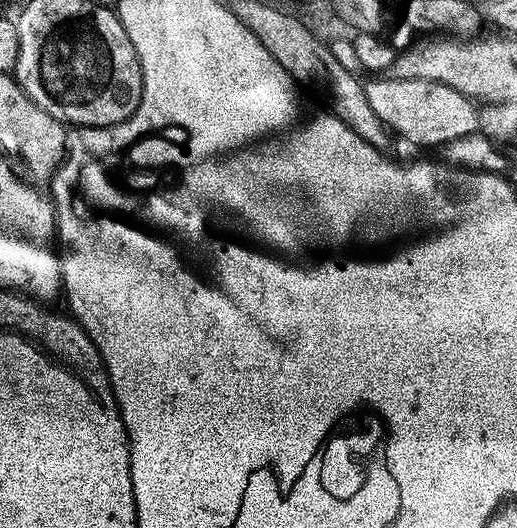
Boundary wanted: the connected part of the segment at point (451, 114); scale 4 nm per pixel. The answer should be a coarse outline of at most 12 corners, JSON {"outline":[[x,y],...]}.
{"outline":[[382,75],[367,99],[390,133],[444,146],[482,127],[478,105],[430,80]]}

